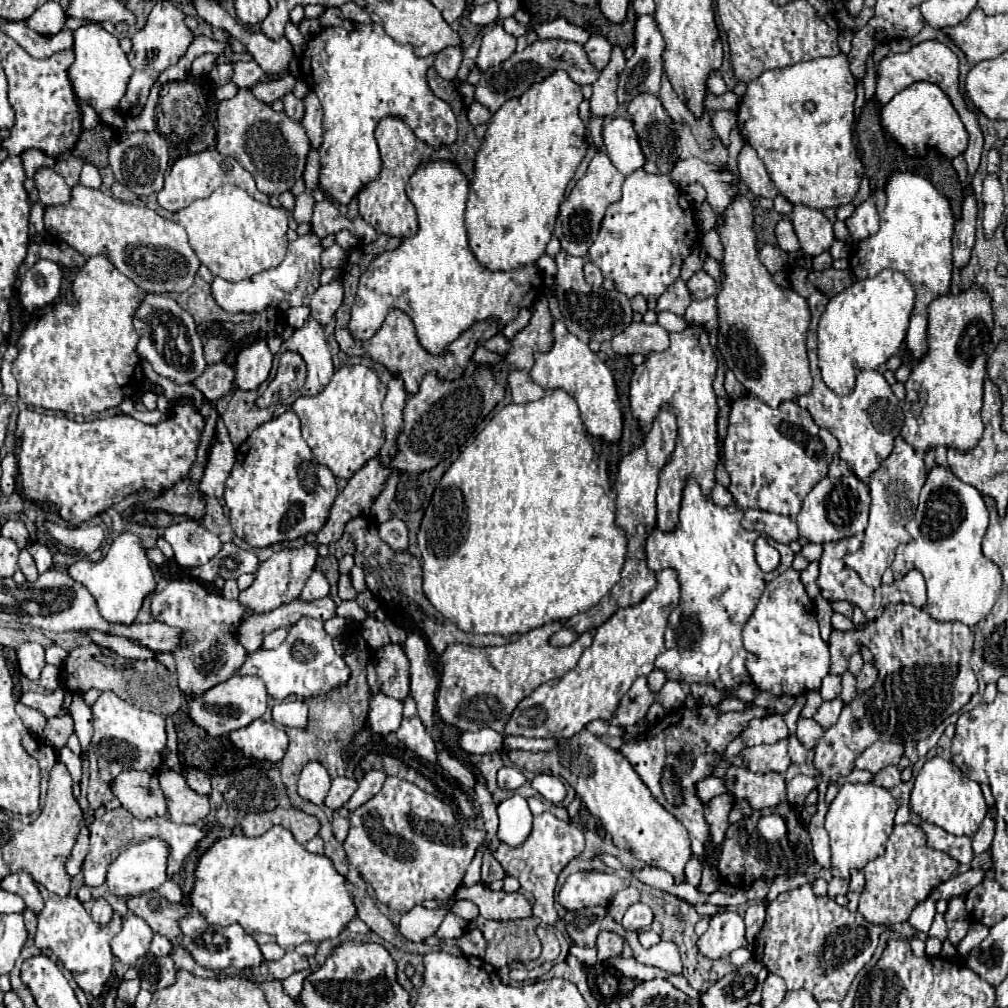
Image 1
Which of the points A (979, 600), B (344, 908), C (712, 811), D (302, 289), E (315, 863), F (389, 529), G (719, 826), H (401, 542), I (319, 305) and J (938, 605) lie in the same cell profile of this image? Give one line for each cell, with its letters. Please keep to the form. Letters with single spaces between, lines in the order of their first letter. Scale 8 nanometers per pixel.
A J
B E
C G
D
F H
I

